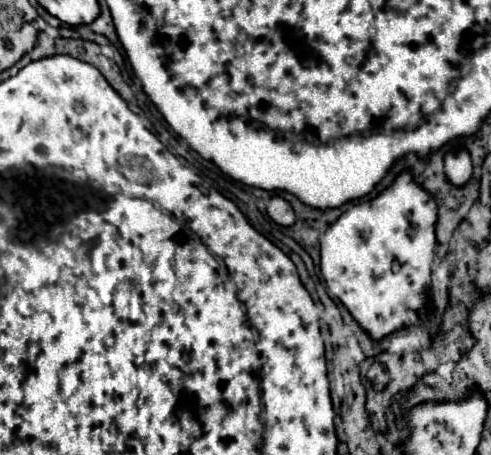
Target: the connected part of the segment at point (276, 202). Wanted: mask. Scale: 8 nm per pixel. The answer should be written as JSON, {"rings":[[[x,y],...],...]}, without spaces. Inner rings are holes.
{"rings":[[[274,196],[270,200],[266,212],[280,226],[292,226],[294,224],[294,210],[292,210],[292,206],[284,198],[280,198],[280,196]]]}

